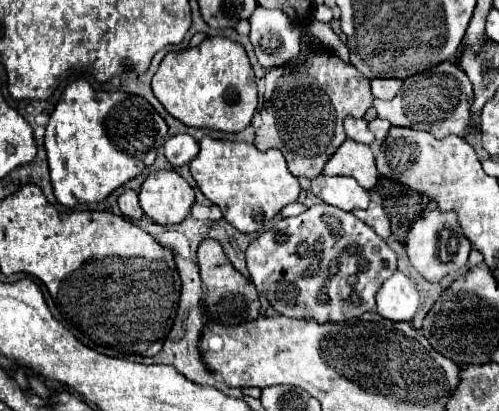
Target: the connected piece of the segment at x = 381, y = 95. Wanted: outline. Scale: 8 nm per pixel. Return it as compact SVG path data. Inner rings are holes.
M371 79L371 93L377 99L391 99L401 89L399 79Z

